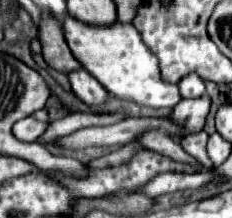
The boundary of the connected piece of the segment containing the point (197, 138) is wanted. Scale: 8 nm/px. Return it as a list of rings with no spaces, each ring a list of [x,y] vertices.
[[[201,130],[201,132],[193,132],[193,134],[187,134],[185,138],[181,138],[181,146],[187,154],[191,154],[193,158],[197,158],[201,164],[209,166],[211,168],[211,160],[207,158],[207,152],[205,152],[205,144],[207,144],[207,134]]]

